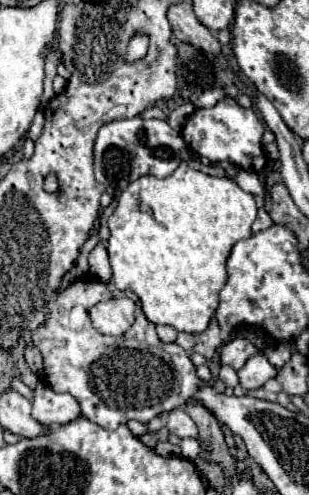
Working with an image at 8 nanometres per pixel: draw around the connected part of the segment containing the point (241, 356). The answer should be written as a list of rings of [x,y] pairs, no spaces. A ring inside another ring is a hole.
[[[235,338],[221,348],[221,364],[231,364],[239,370],[255,354],[259,354],[259,350],[247,338]]]

